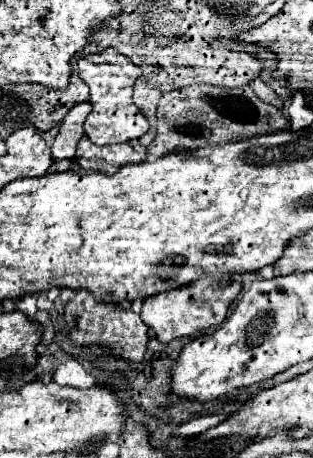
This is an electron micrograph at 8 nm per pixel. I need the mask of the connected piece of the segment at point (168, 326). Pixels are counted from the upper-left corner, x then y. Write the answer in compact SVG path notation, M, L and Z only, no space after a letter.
M197 280L193 286L177 288L143 300L141 318L153 330L155 338L161 342L171 342L183 336L195 336L201 330L217 328L225 320L227 310L239 292L241 292L239 282L231 282L225 288L215 288L213 280Z

